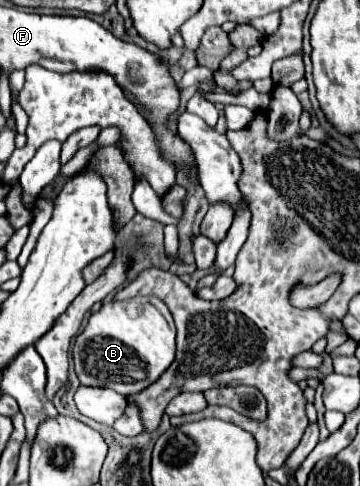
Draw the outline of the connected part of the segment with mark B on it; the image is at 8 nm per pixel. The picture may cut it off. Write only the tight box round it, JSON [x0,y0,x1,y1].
[73,297,175,397]

